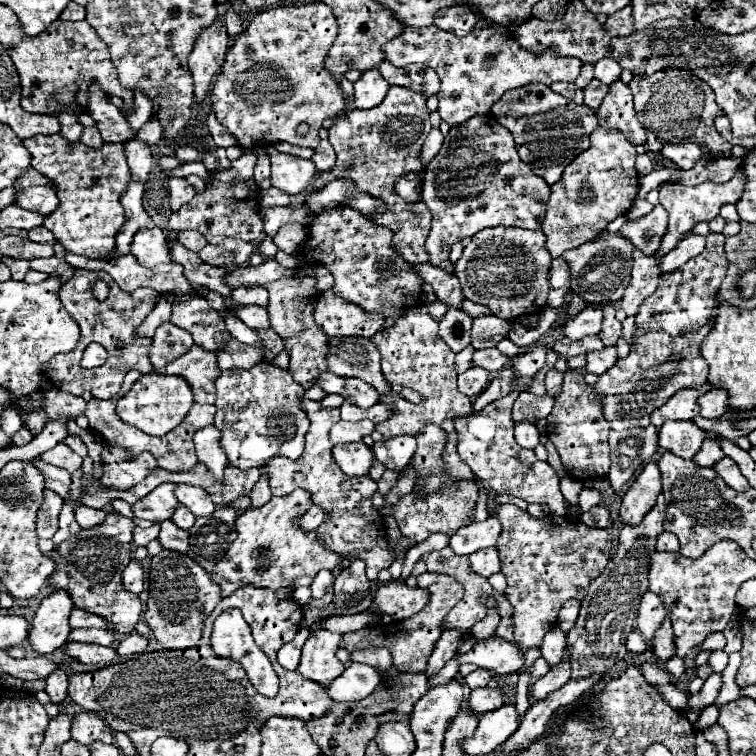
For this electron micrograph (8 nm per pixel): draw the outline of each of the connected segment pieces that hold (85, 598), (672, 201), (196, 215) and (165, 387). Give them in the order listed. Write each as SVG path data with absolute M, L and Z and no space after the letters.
M109 513L103 525L95 529L83 529L59 545L57 551L61 553L61 561L57 563L55 573L49 577L53 587L69 591L75 607L107 617L119 633L131 633L141 615L139 597L131 591L125 591L121 583L121 571L131 561L129 543L133 539L133 529L135 523L129 517Z
M739 167L735 177L729 179L727 183L715 183L711 179L695 185L695 187L685 187L685 185L673 185L673 187L663 187L659 191L659 203L665 207L669 213L669 225L665 235L661 237L661 245L657 249L657 255L667 255L671 249L677 247L677 243L699 223L699 221L711 221L713 217L719 215L719 207L723 203L737 203L743 195L745 189L745 173Z
M247 151L233 161L231 169L217 171L213 175L211 187L195 195L187 205L183 205L179 211L171 215L167 223L169 235L177 235L179 231L193 229L199 231L207 239L207 243L221 243L225 237L237 237L251 243L259 241L263 233L263 217L259 215L257 205L253 205L259 196L258 188L253 185L255 163L257 163L257 155L253 151Z
M155 371L153 373L147 373L147 375L141 375L133 387L129 389L127 395L123 395L119 401L117 401L117 415L133 425L133 427L139 427L143 433L147 435L165 435L169 433L171 429L175 429L183 419L185 415L189 413L189 409L193 407L193 391L189 387L189 383L185 383L185 379L181 379L179 375L175 377L167 377L167 375L157 375Z

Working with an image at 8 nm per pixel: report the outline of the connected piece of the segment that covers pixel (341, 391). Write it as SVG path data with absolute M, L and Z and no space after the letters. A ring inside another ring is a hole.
M325 371L325 375L319 375L315 385L321 387L325 393L341 395L345 401L355 403L361 409L375 405L379 399L377 389L369 387L365 381L353 379L353 377L339 377L339 375L333 375L329 371Z

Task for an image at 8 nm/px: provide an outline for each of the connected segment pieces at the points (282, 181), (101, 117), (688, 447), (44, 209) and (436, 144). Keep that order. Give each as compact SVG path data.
M269 147L271 159L271 183L273 187L289 193L299 195L303 193L315 179L317 169L313 167L311 159L299 159L287 153L279 153L275 147Z
M95 85L89 93L89 115L97 121L97 129L107 143L125 143L135 137L135 131L125 121L123 113L109 101L109 97Z
M665 421L659 429L659 447L683 459L693 459L705 437L707 433L693 421Z
M29 167L27 173L13 183L13 187L17 189L17 205L23 209L49 215L59 207L53 181L33 167Z
M431 129L431 133L427 135L427 139L423 143L423 149L421 149L421 163L423 165L427 165L437 155L437 151L441 149L441 143L443 143L443 133L439 129Z

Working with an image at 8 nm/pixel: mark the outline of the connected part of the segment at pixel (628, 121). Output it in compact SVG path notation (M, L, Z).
M623 81L609 85L609 93L597 109L599 125L605 129L619 129L633 145L645 143L645 129L635 117L633 95Z

